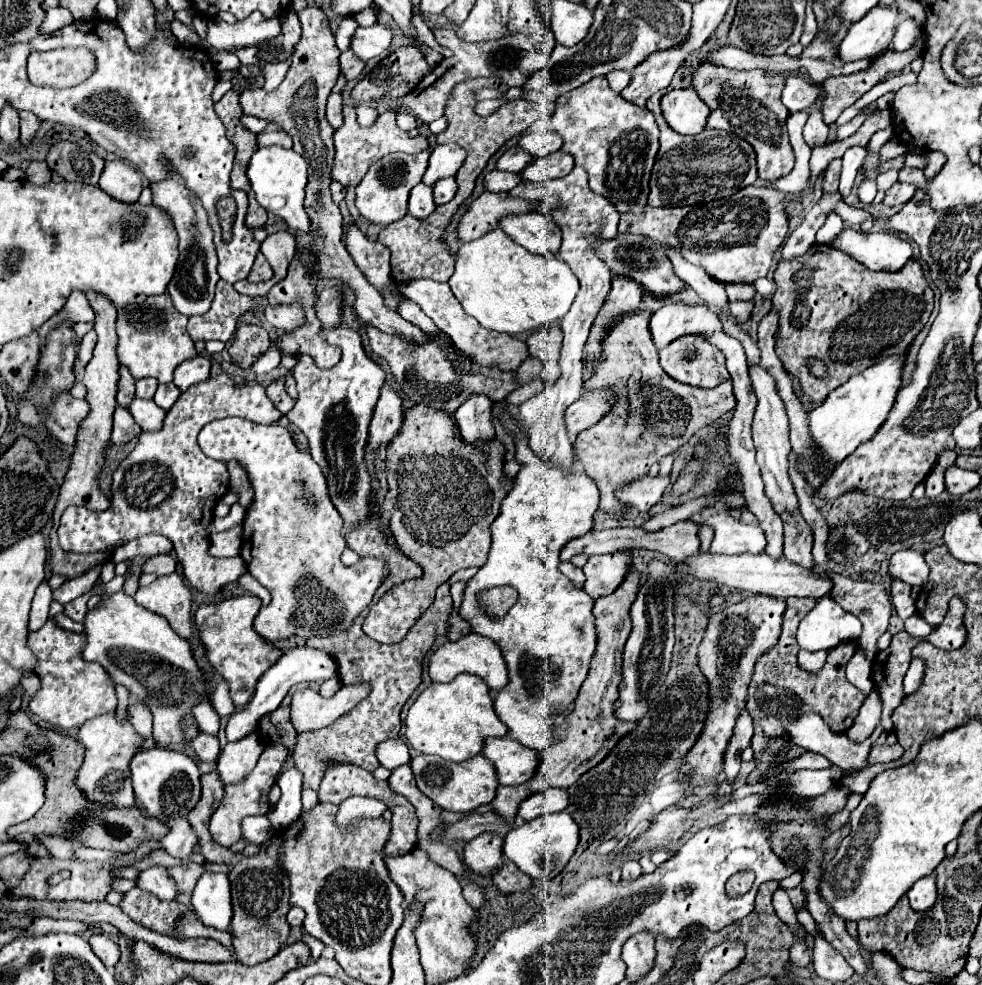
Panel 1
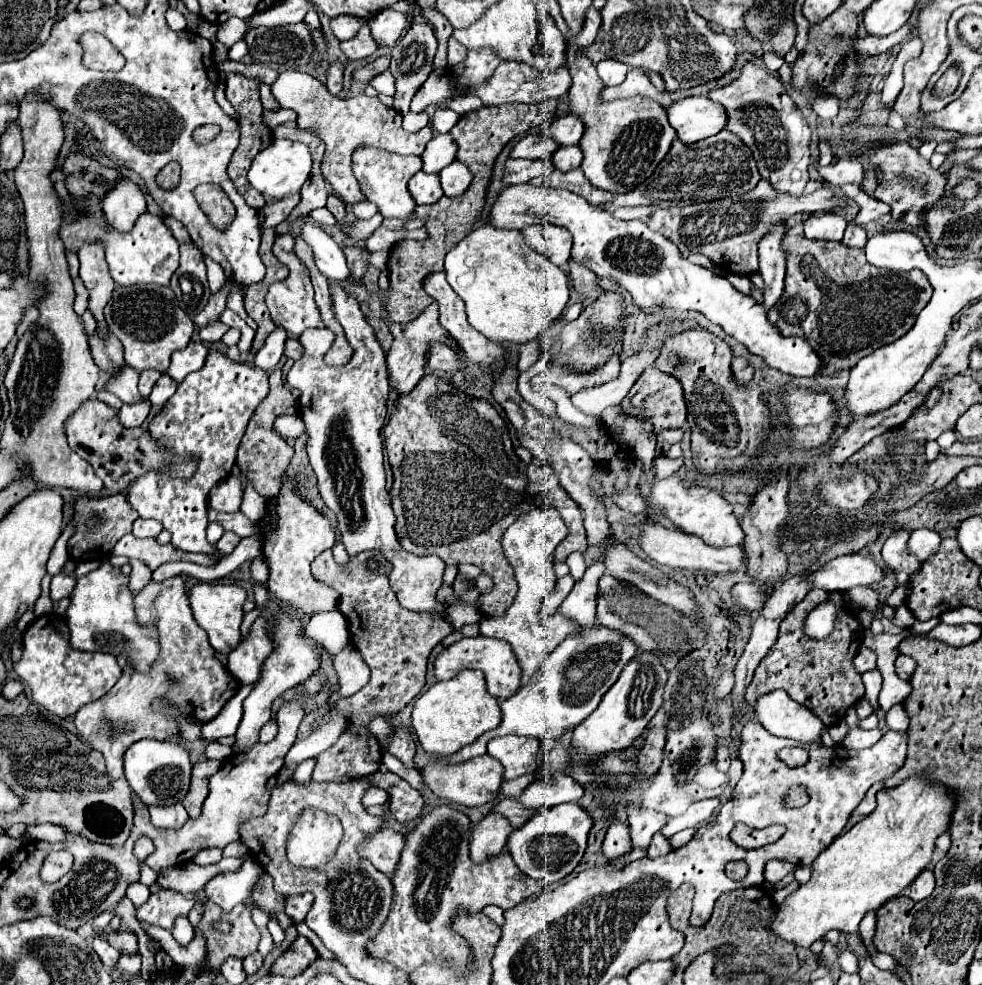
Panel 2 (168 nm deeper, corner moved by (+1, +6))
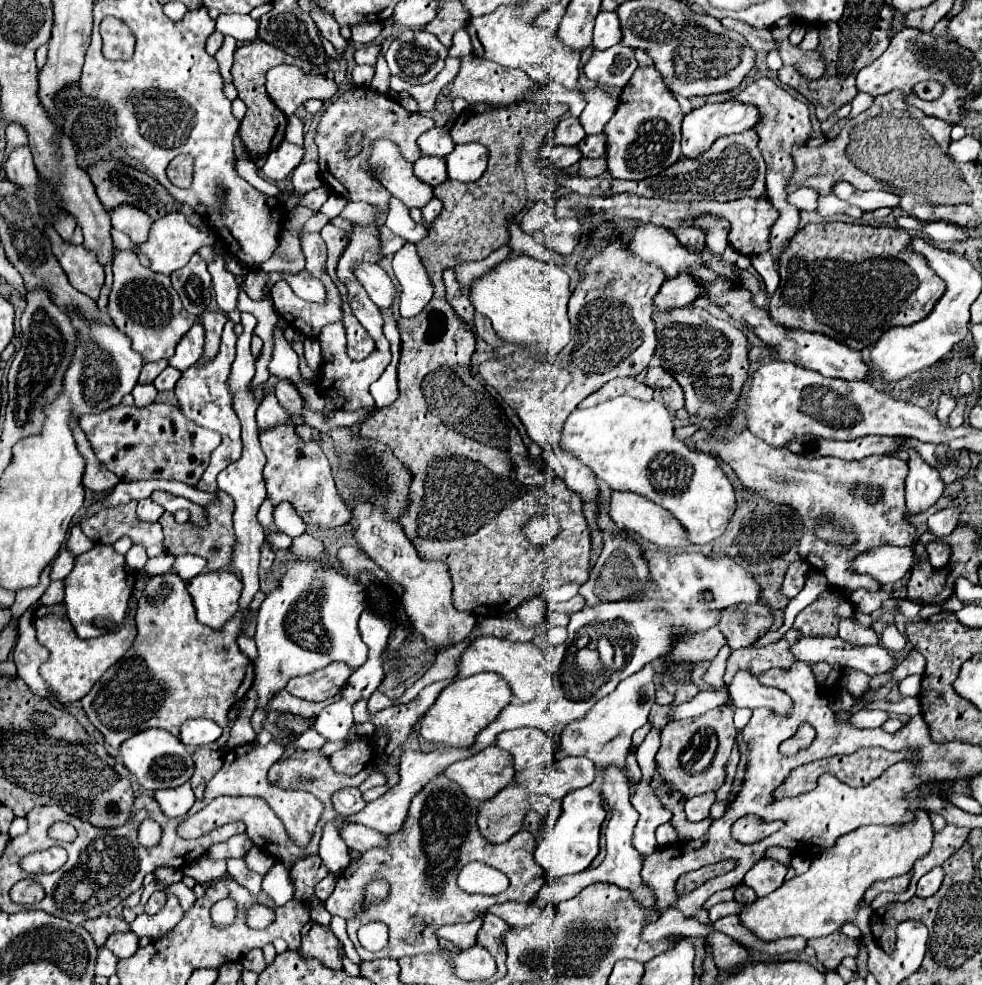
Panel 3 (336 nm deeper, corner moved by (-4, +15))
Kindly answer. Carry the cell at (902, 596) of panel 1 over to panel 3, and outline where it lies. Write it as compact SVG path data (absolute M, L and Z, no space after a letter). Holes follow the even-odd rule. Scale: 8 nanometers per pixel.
M910 451L910 473L906 477L906 507L908 507L908 517L916 517L924 511L928 511L938 497L942 495L944 483L936 469L926 465L920 455Z

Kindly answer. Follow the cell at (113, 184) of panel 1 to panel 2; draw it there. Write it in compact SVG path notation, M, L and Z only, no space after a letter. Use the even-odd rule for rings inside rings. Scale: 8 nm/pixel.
M121 178L119 186L115 186L107 198L103 198L105 218L119 232L131 232L137 218L145 210L145 196L141 188L129 178Z

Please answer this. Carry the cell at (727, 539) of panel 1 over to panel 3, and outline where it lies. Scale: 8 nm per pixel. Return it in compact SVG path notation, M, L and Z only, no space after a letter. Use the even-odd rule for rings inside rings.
M616 397L586 413L570 413L564 423L562 447L592 469L598 481L610 489L624 489L648 497L668 509L690 533L690 541L706 545L728 529L736 509L734 487L712 455L692 451L684 441L674 439L674 421L660 401L638 401Z

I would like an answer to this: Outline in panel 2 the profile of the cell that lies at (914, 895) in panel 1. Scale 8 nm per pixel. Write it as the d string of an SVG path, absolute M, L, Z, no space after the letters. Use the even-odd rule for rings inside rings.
M923 870L923 874L919 874L919 878L909 886L909 898L911 900L923 900L927 898L931 892L935 890L935 876L931 870Z

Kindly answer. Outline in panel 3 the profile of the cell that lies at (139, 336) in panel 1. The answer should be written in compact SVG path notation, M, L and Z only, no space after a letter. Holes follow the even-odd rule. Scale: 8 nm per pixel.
M120 251L114 257L114 285L110 291L108 315L114 325L132 339L132 349L138 351L144 361L170 359L174 355L174 347L194 325L196 315L188 313L182 307L178 293L174 291L170 277L160 275L144 267L132 251Z

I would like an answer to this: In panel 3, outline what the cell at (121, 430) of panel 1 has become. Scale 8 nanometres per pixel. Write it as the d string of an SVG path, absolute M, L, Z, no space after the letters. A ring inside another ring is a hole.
M136 385L134 391L132 391L134 405L136 405L136 407L146 407L146 405L154 403L156 393L158 393L158 391L156 391L154 385Z

